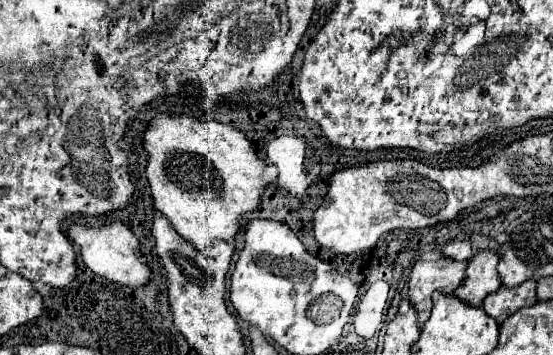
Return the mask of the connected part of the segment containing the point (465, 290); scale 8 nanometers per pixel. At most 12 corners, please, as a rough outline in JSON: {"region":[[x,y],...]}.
{"region":[[484,249],[470,259],[466,279],[454,295],[480,305],[502,281],[500,257]]}

